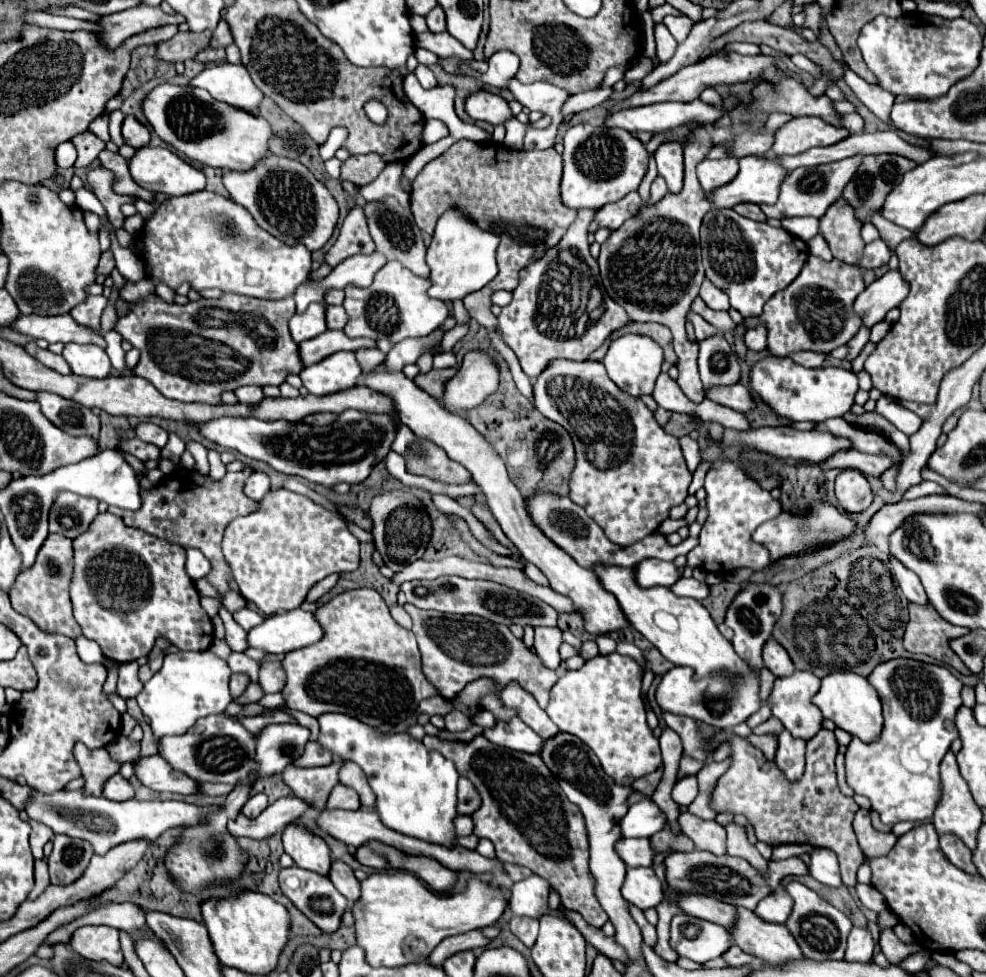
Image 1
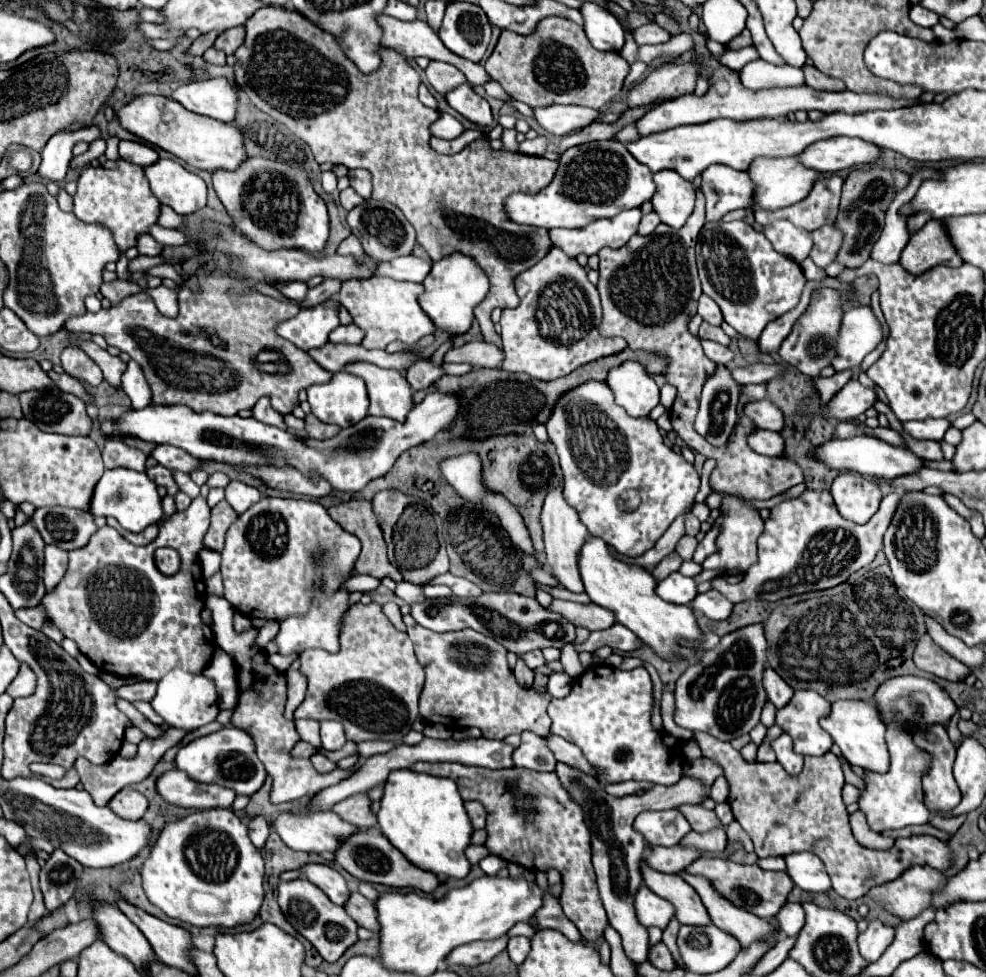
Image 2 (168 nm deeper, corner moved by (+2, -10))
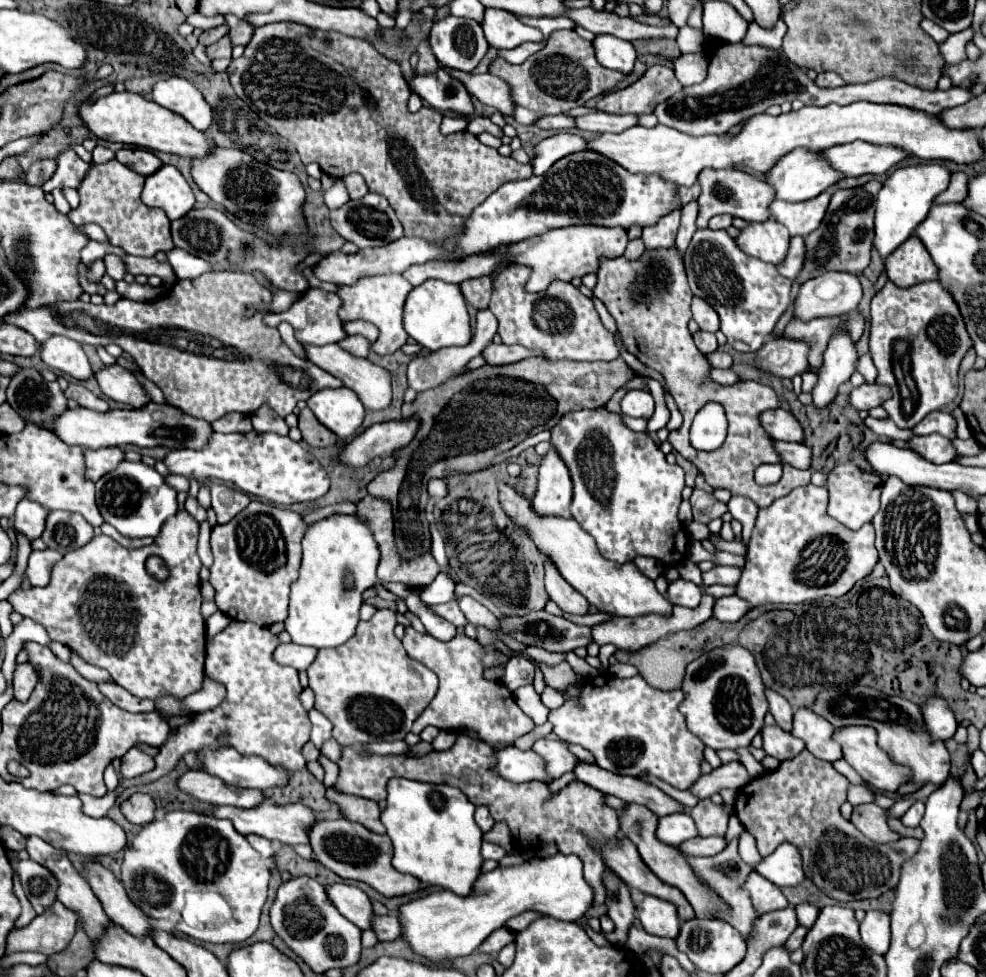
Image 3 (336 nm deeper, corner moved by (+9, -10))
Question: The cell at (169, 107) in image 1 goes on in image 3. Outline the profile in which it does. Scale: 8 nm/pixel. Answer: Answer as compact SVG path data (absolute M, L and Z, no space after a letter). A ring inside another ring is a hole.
M130 91L110 93L98 99L86 99L78 107L78 115L92 135L96 135L98 139L110 141L110 143L136 145L142 149L174 153L174 155L188 157L188 159L202 159L214 147L208 143L204 133L196 131L180 115L174 115L172 111L166 111L154 101L148 101L142 95L136 95Z

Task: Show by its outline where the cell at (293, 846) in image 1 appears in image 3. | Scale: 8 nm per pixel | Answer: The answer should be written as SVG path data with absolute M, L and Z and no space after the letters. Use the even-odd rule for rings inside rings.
M336 883L326 887L328 897L332 899L332 903L336 905L336 909L354 925L358 925L360 929L372 929L372 903L368 899L368 895L354 887L354 885L344 885L344 883Z

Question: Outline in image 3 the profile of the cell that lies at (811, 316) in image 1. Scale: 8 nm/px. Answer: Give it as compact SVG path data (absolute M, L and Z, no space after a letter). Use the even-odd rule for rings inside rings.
M772 339L760 347L754 365L774 377L792 379L808 369L808 345L804 341Z

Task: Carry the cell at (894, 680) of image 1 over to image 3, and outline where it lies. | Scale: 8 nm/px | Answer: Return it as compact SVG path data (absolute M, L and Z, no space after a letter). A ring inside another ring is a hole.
M916 801L916 803L908 809L908 813L902 817L902 823L904 823L906 827L918 827L920 821L922 821L922 817L924 817L924 803L922 803L922 801Z

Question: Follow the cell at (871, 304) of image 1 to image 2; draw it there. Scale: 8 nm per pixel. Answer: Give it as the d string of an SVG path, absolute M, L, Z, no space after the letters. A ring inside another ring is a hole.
M871 305L847 309L837 339L837 357L831 361L831 365L835 371L859 369L865 355L869 355L881 343L881 339L883 329Z

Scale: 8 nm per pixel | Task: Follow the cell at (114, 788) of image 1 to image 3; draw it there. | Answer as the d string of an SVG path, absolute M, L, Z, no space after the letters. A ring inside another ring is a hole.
M134 793L120 805L120 809L126 815L126 819L134 825L148 825L156 813L154 799L146 793Z

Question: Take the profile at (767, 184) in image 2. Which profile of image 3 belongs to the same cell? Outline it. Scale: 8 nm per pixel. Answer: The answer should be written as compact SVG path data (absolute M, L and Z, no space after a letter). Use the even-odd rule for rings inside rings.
M794 149L792 153L784 155L770 171L768 171L768 183L776 189L776 199L784 201L806 201L822 191L826 191L830 185L838 183L846 175L832 169L830 163L822 157L820 151L808 151L808 149Z

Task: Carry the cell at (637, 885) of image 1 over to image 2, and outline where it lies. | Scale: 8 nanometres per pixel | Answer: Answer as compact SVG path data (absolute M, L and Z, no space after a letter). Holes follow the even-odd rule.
M641 885L635 893L635 915L645 927L655 925L659 929L665 929L669 919L673 917L673 905L655 895L649 887Z

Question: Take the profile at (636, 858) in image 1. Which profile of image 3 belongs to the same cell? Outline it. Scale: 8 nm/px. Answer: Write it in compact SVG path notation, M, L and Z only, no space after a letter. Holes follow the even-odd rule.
M694 837L688 839L686 843L682 843L678 849L682 855L696 855L696 857L704 857L704 855L716 855L726 847L726 837Z

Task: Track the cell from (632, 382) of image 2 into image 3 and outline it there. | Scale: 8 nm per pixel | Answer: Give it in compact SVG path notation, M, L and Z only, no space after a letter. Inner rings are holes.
M628 391L622 399L622 415L650 419L654 413L654 399L648 391Z

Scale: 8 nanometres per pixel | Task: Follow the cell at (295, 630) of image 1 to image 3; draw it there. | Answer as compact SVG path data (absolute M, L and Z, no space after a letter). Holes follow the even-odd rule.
M330 515L312 523L302 539L302 565L300 575L292 583L290 613L284 621L296 645L308 645L316 649L340 647L346 643L360 621L360 607L364 603L362 593L381 584L388 591L406 599L412 591L402 583L384 583L376 575L380 563L378 543L368 525L356 515Z

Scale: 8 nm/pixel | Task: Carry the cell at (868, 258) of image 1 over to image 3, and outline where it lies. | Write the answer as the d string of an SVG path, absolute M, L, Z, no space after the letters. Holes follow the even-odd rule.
M934 163L896 169L884 181L876 199L876 237L874 237L874 247L880 251L882 259L886 259L896 247L900 247L914 233L914 229L926 219L932 201L948 187L948 181L950 171Z

